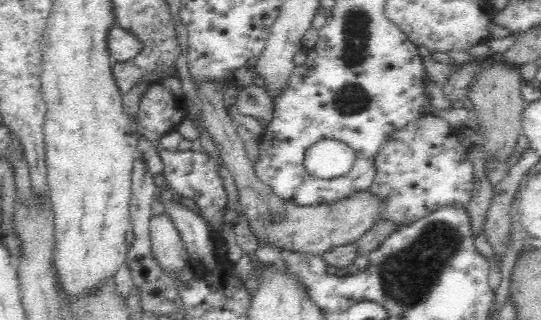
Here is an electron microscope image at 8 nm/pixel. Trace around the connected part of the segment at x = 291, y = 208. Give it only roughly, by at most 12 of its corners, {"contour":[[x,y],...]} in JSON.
{"contour":[[195,82],[201,124],[251,231],[295,253],[357,242],[385,204],[371,187],[302,206],[259,181],[225,83]]}

